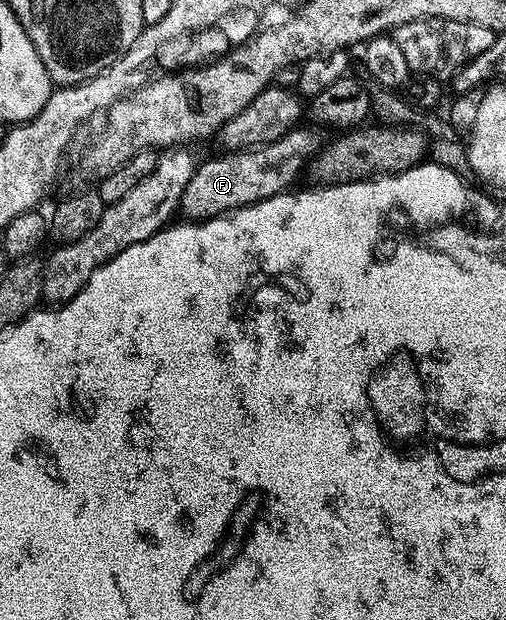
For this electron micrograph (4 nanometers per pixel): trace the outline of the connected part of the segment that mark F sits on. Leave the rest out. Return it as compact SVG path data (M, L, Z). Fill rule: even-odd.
M298 125L292 131L287 132L283 137L279 137L270 143L262 143L260 147L247 147L232 153L221 153L218 159L209 159L206 163L196 164L191 181L181 194L180 214L185 214L184 218L189 221L204 221L216 219L218 215L227 215L231 211L237 211L241 207L250 207L253 203L258 203L264 199L269 199L272 195L280 195L292 188L297 179L297 174L302 174L309 160L317 154L319 142L305 125Z

